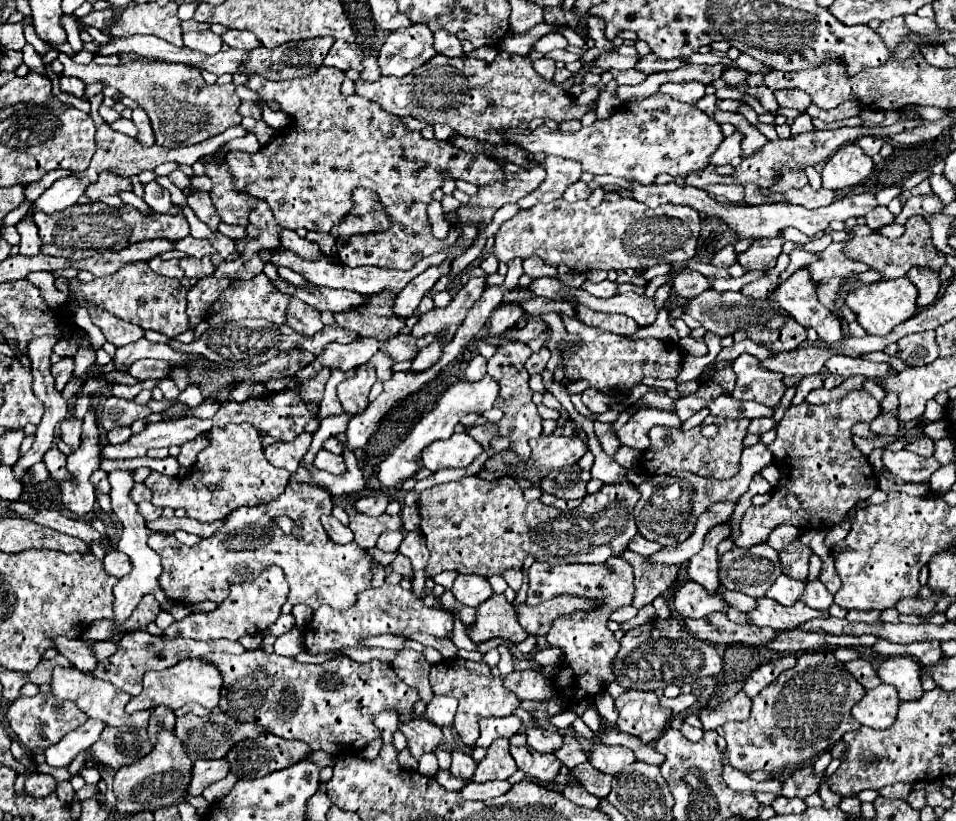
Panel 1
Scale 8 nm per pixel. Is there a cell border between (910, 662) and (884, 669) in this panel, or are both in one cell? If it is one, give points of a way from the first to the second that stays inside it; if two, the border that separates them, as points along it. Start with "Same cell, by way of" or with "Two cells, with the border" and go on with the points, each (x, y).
Same cell, by way of (897, 663)

